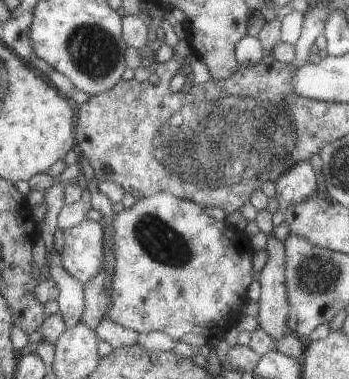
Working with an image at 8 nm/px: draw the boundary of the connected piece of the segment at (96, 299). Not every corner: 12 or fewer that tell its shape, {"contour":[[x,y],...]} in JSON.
{"contour":[[107,270],[83,283],[82,321],[96,330],[107,313]]}

